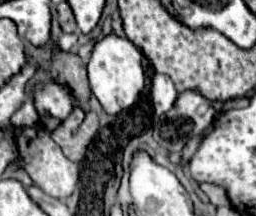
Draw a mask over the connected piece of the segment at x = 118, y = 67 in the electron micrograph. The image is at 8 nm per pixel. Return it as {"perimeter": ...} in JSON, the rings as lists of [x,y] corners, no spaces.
{"perimeter":[[[106,35],[104,39],[100,39],[94,49],[92,49],[92,57],[88,61],[88,81],[90,81],[90,89],[96,95],[96,99],[102,103],[106,113],[120,113],[124,109],[128,109],[134,101],[137,101],[144,87],[144,69],[142,69],[142,53],[140,49],[130,43],[124,37],[116,37],[116,35]]]}

